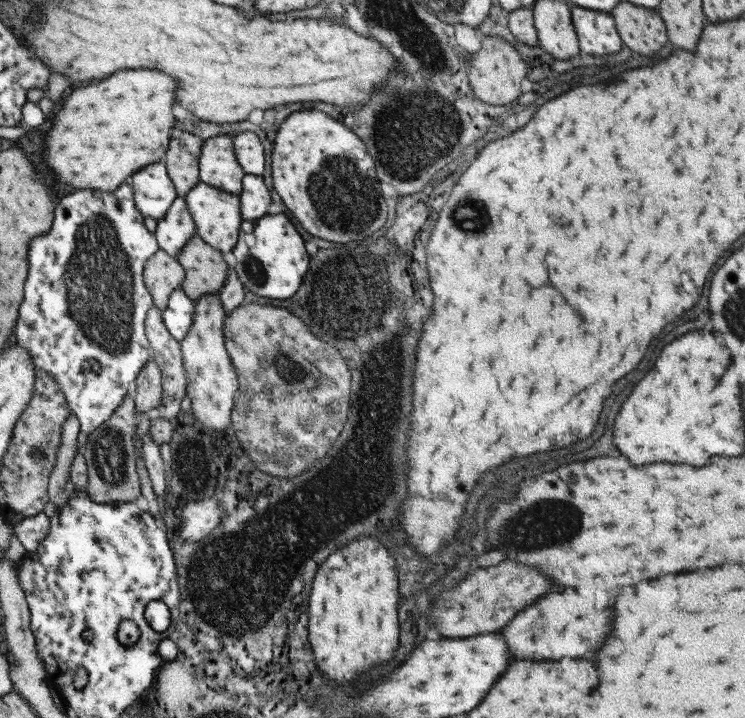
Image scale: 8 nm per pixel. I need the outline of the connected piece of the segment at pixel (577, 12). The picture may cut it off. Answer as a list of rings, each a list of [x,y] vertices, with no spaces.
[[[574,6],[572,24],[576,30],[580,50],[592,56],[604,56],[625,50],[610,13]]]

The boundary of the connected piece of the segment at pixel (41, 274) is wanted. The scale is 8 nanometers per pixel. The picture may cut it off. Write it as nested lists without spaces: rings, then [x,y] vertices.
[[[125,182],[112,192],[84,189],[78,190],[72,196],[62,198],[58,202],[56,210],[54,210],[52,230],[48,234],[42,234],[38,237],[30,242],[30,248],[28,248],[30,274],[28,274],[28,280],[26,280],[26,286],[24,286],[24,302],[19,306],[20,317],[15,324],[16,344],[22,346],[28,352],[27,354],[31,356],[35,368],[48,371],[50,377],[54,377],[54,381],[58,383],[58,387],[62,389],[62,394],[68,401],[70,411],[78,418],[79,431],[90,434],[104,424],[110,418],[110,415],[114,414],[116,408],[124,401],[124,397],[129,394],[130,382],[137,379],[138,373],[142,370],[142,367],[146,366],[152,356],[148,337],[146,337],[145,320],[150,308],[154,307],[154,301],[143,282],[143,270],[146,260],[155,252],[158,252],[159,245],[155,236],[150,233],[150,230],[146,229],[145,218],[142,217],[135,205],[132,187]]]

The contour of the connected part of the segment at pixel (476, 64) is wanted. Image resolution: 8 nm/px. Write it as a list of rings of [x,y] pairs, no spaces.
[[[481,36],[481,47],[478,52],[470,55],[470,86],[474,94],[488,104],[502,106],[510,104],[522,94],[522,80],[526,78],[528,68],[520,53],[500,36]]]

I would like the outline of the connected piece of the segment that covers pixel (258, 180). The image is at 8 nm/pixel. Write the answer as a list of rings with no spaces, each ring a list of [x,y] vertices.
[[[245,174],[242,178],[242,192],[239,199],[243,220],[254,221],[267,216],[272,197],[264,183],[263,175]]]

